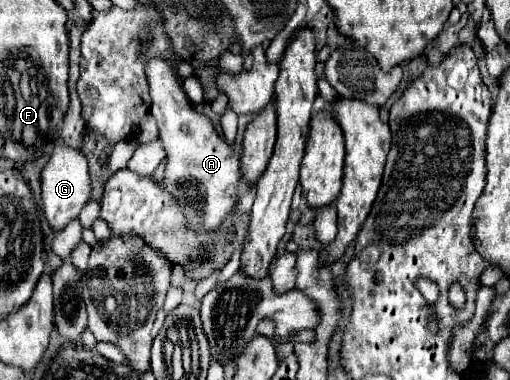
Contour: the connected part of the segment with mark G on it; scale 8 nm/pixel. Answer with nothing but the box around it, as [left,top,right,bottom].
[40,144,90,230]

